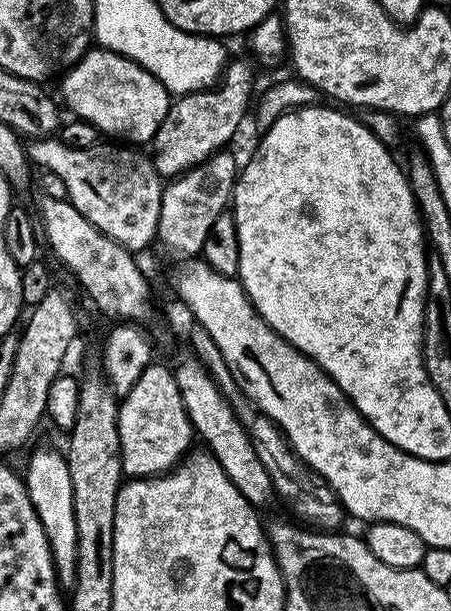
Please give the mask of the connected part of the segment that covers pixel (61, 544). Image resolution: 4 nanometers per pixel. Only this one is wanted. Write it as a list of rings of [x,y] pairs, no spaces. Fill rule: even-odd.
[[[39,448],[31,456],[25,471],[25,483],[29,502],[33,502],[33,510],[37,510],[37,518],[41,518],[41,526],[45,530],[45,538],[49,538],[49,550],[55,567],[55,577],[64,589],[75,587],[77,578],[77,522],[73,518],[73,482],[69,478],[67,457],[62,451],[54,452],[51,448]]]

